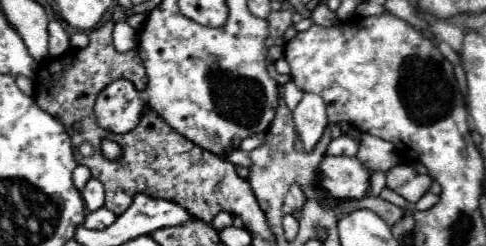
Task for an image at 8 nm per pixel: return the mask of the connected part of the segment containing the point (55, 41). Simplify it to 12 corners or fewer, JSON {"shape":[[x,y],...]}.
{"shape":[[51,20],[49,54],[53,58],[69,50],[69,34],[59,20]]}

